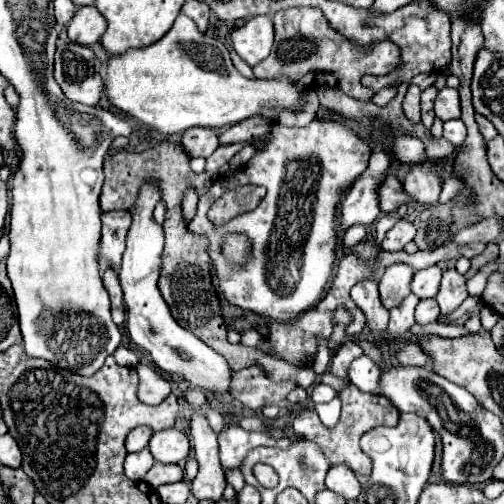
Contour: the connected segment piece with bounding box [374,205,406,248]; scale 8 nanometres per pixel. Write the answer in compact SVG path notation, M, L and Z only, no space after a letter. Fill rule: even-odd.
M402 205L398 211L392 214L382 214L376 222L376 238L374 246L381 247L381 243L389 229L406 215L406 205Z

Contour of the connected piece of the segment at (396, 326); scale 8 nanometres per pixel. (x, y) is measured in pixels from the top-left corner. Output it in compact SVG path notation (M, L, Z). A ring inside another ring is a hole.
M410 293L398 307L390 309L390 323L388 323L388 331L394 337L402 337L412 325L414 325L414 309L418 305L418 297L414 293Z

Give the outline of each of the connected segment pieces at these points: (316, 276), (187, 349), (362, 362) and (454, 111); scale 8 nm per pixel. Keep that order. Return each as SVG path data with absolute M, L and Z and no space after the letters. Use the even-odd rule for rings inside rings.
M314 119L306 127L272 125L268 139L258 145L256 155L234 175L220 177L218 181L214 181L214 185L200 197L198 213L196 213L194 221L188 225L188 229L194 235L206 237L208 243L210 243L208 255L210 255L210 261L212 261L212 267L214 267L214 273L216 273L216 279L218 279L218 289L220 289L222 297L230 305L252 311L254 315L264 317L264 319L272 319L272 321L292 321L300 313L312 309L324 297L326 285L330 283L332 273L334 273L336 251L342 245L342 239L336 231L338 205L342 201L344 191L368 167L368 159L370 159L370 147L352 129L348 129L346 125L342 125L334 119L326 119L326 121ZM246 183L264 185L268 189L264 201L254 211L242 213L242 215L230 219L228 223L214 225L208 219L208 209L216 201L216 197L222 193L222 189L228 191L228 189L236 189L238 185L246 185ZM226 231L240 231L240 233L246 233L250 237L250 241L252 241L252 261L246 267L232 269L224 261L224 257L220 255L220 245L222 245L222 237L224 237Z
M148 183L140 189L138 203L132 211L132 227L128 231L126 239L126 251L122 257L122 267L120 267L120 285L124 291L124 303L128 309L128 333L130 339L146 349L154 363L166 371L166 373L178 373L182 375L192 387L210 391L214 395L218 393L230 393L230 383L232 383L232 369L226 363L226 359L220 353L214 353L206 343L194 337L194 333L186 331L176 323L172 317L166 301L162 299L156 281L160 275L160 265L162 265L162 247L164 247L164 233L162 225L156 225L152 219L154 205L160 201L160 189L154 183Z
M366 355L356 359L350 365L350 373L348 373L350 381L366 393L376 393L378 389L378 377L380 377L380 367L376 363L372 363Z
M444 87L438 91L438 97L434 101L434 113L442 121L458 119L460 117L460 99L458 99L458 89Z

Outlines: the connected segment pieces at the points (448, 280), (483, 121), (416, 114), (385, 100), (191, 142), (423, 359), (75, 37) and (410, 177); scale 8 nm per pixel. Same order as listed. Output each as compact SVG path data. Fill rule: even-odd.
M446 269L442 275L442 285L436 295L436 301L440 305L442 315L452 313L462 305L462 301L468 297L466 291L466 279L456 269Z
M476 113L476 123L478 123L478 127L480 127L480 133L482 133L482 137L486 139L486 141L490 141L490 139L494 139L496 135L498 135L498 131L494 129L494 125L486 119L486 117L480 117L478 113Z
M416 85L408 87L408 93L404 97L402 103L404 115L412 121L412 123L420 123L420 89Z
M398 85L384 87L384 89L380 89L380 91L372 97L372 103L376 103L376 105L388 105L388 103L396 97L396 93L398 93Z
M188 129L188 133L182 133L180 145L188 157L210 157L220 143L214 129Z
M410 341L404 347L400 347L396 357L402 365L416 365L416 367L428 367L430 365L428 357L418 349L418 345L414 345Z
M94 5L78 7L76 15L68 25L68 37L70 41L80 45L92 45L102 37L104 29L106 29L106 21Z
M440 163L416 165L408 171L408 175L404 179L404 189L414 201L426 203L426 205L436 205L438 195L442 191L440 175L442 175Z

